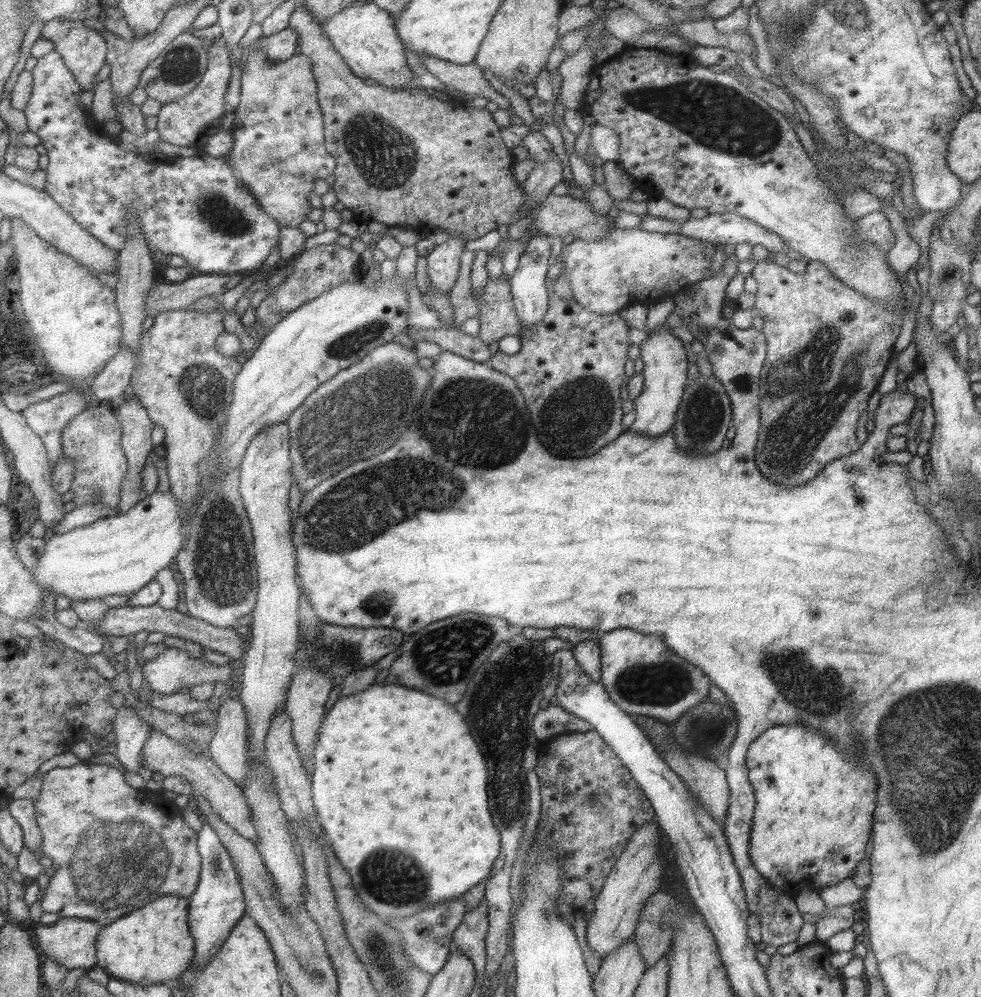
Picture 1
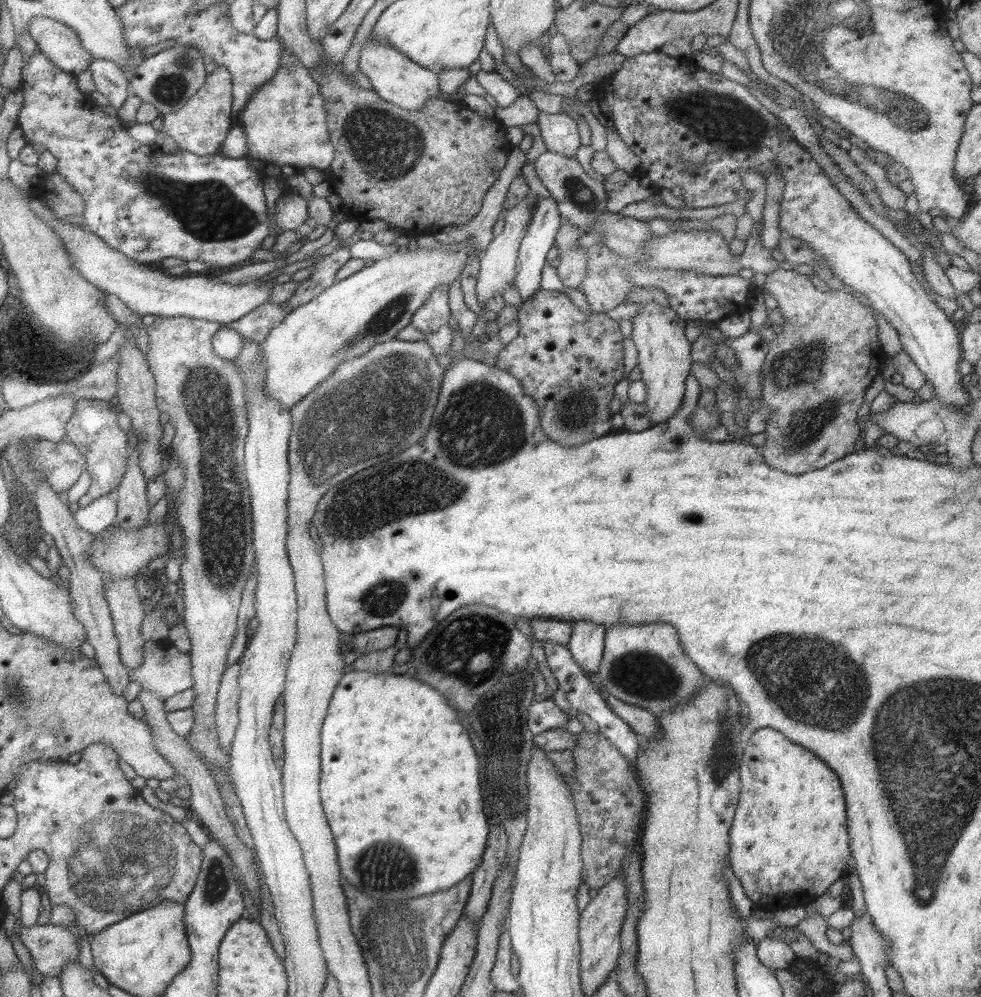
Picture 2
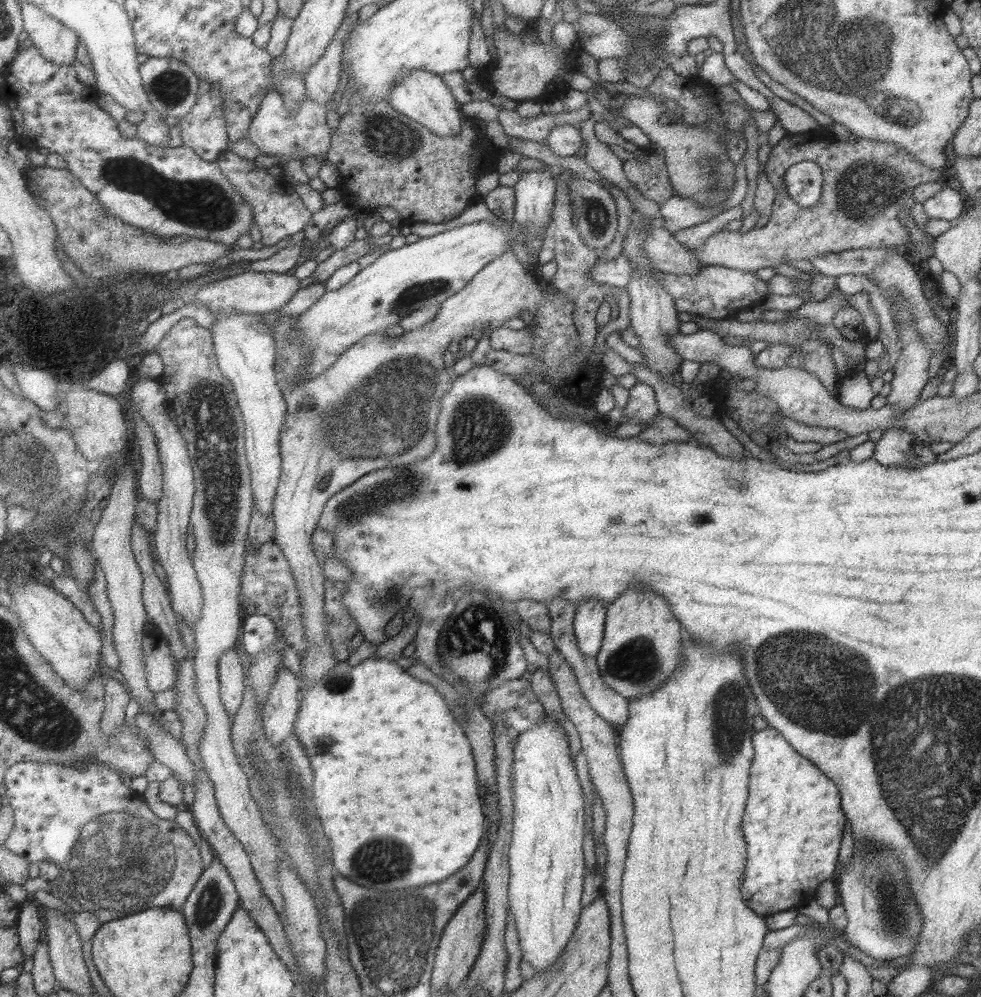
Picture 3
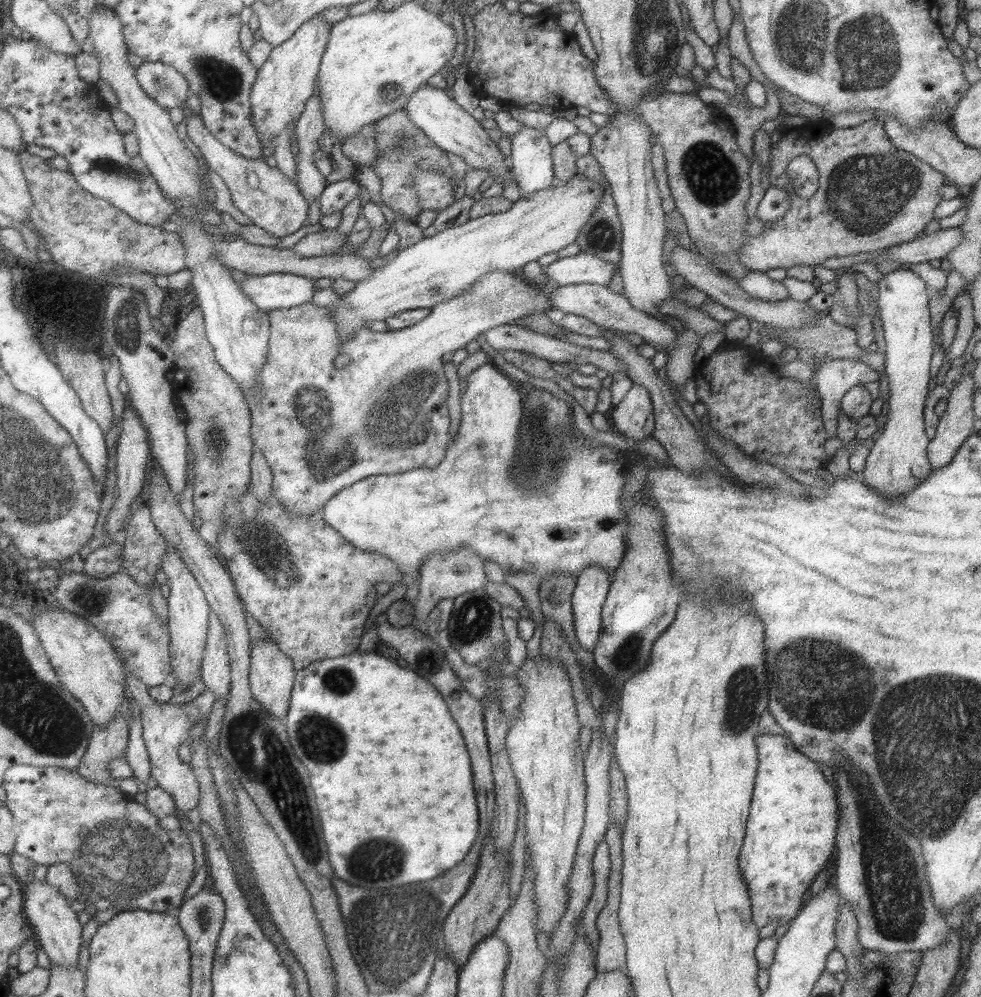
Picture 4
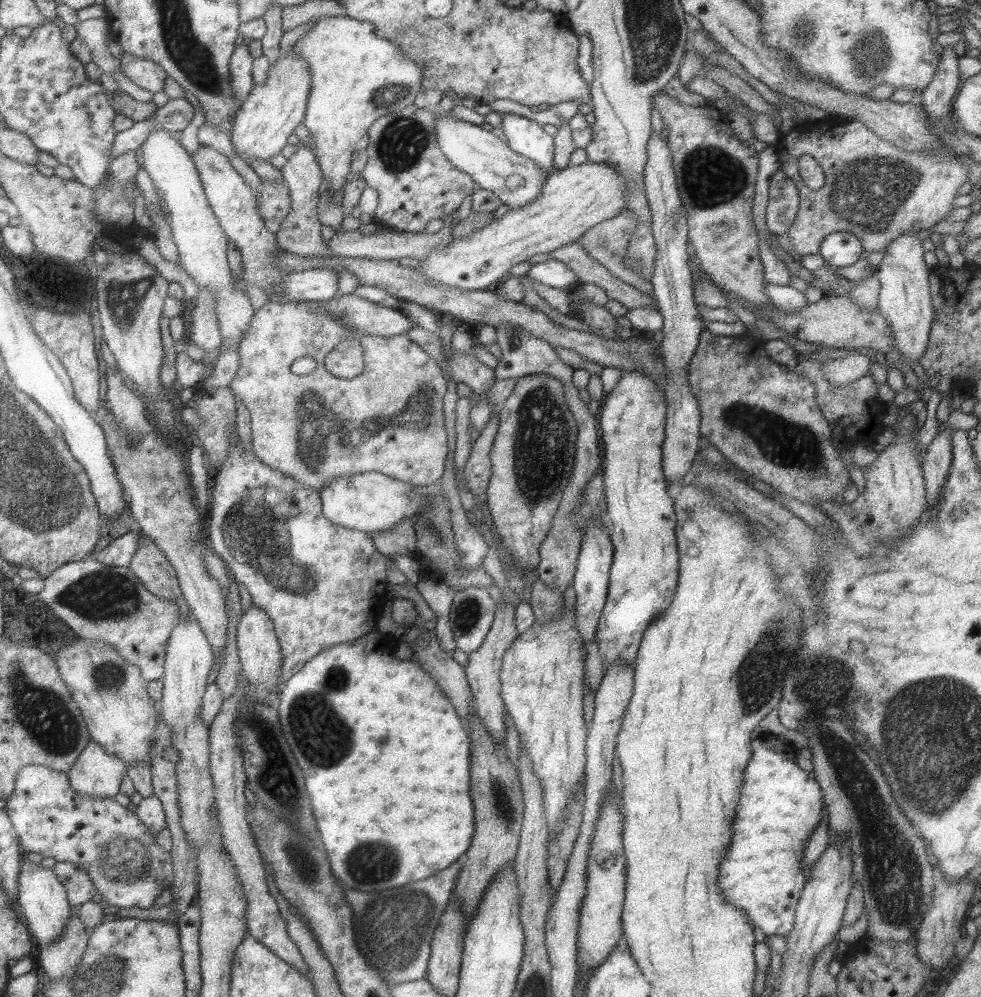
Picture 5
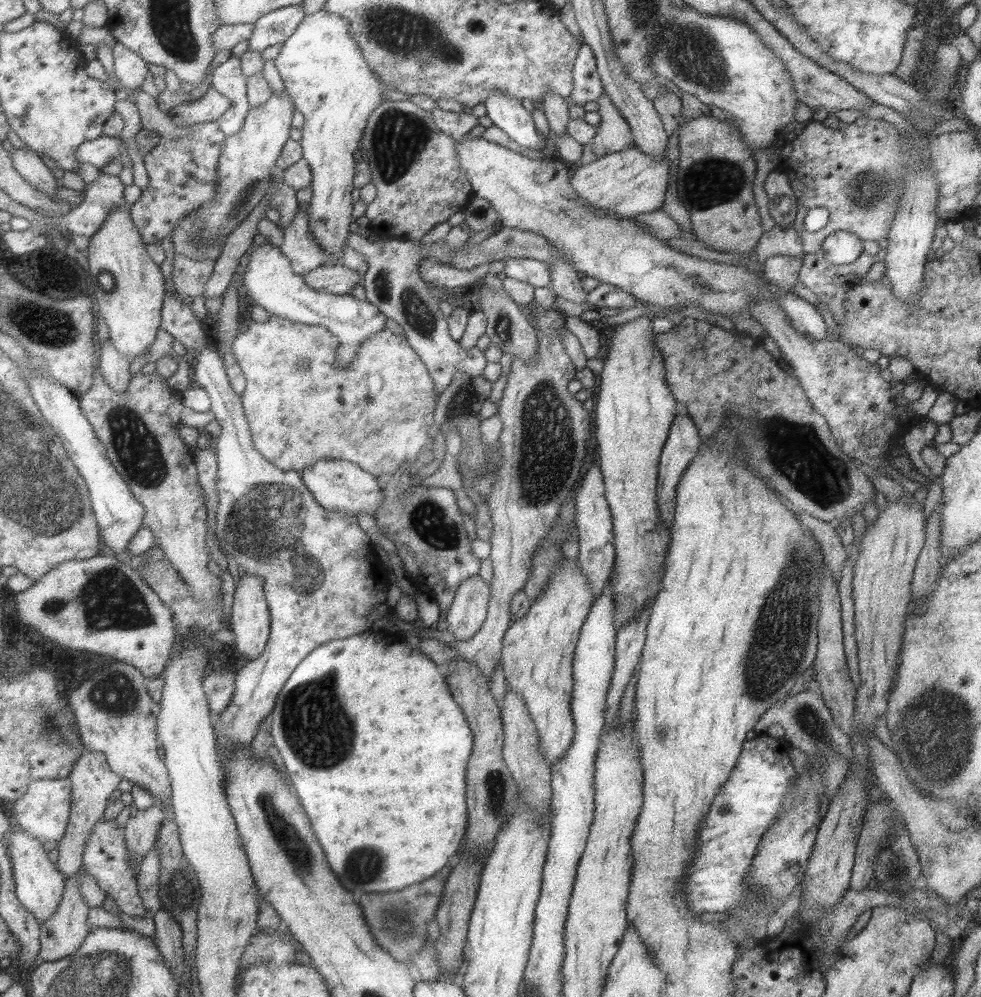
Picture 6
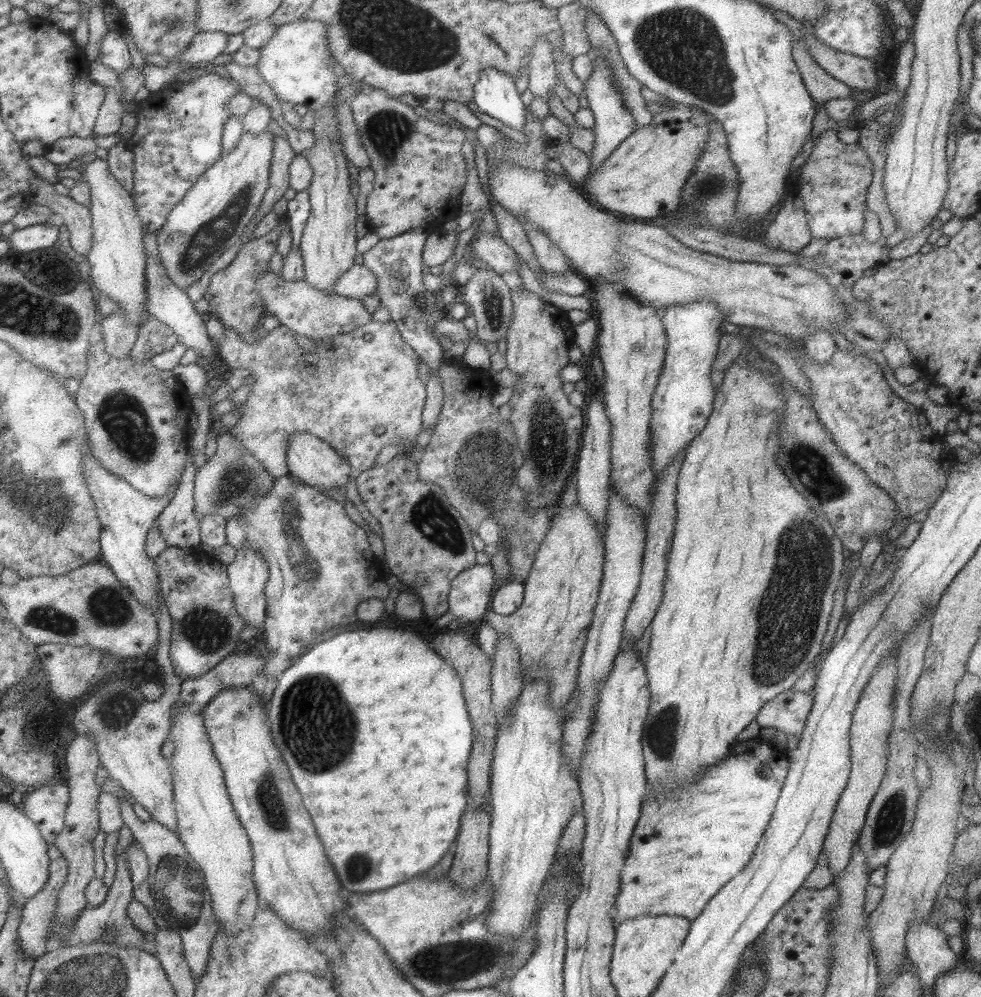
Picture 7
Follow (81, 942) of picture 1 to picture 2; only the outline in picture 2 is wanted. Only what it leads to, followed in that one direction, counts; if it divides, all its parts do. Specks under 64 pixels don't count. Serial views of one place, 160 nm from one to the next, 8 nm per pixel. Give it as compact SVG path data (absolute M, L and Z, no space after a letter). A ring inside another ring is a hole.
M76 923L68 926L35 924L31 928L19 925L19 938L30 952L33 964L42 977L58 976L67 961L78 958L79 933L85 932Z

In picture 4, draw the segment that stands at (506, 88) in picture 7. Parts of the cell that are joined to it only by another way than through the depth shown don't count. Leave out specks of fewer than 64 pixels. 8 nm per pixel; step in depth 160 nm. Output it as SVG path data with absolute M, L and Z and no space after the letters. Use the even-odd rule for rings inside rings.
M521 127L517 132L510 135L512 178L519 186L521 197L526 197L532 192L542 191L555 182L552 165L552 146L544 131L532 127Z

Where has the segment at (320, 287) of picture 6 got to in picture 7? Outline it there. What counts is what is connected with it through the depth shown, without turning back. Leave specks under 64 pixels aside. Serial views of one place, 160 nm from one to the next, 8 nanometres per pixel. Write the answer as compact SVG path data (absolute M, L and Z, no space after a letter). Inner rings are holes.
M354 264L333 283L333 293L344 298L361 301L369 295L375 295L376 278L363 265Z

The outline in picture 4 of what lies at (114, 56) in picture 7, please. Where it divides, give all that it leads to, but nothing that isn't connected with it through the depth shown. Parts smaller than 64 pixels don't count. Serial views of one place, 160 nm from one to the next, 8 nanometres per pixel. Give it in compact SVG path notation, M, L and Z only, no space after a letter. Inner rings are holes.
M143 61L134 68L137 84L143 93L162 107L185 109L184 102L189 92L186 78L174 68L161 62Z

